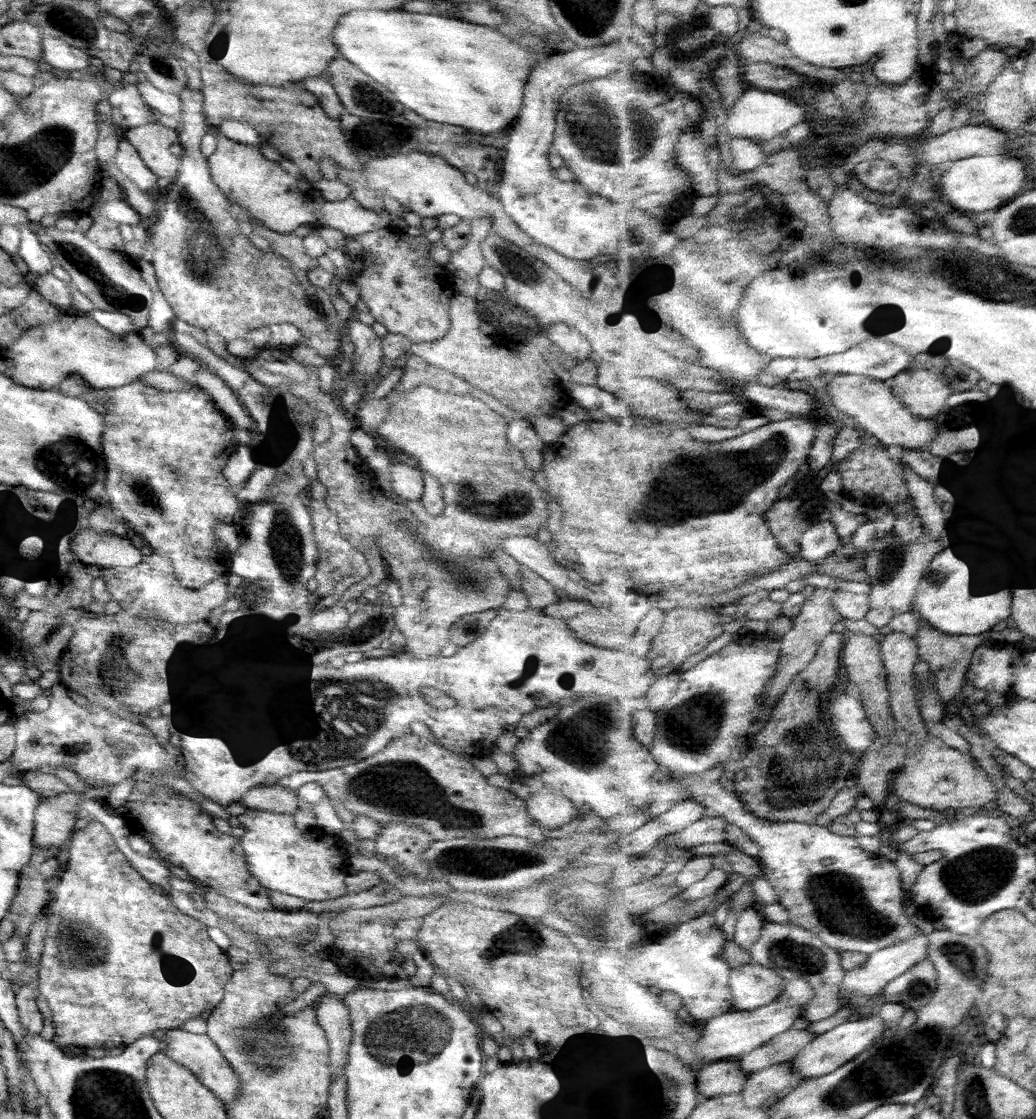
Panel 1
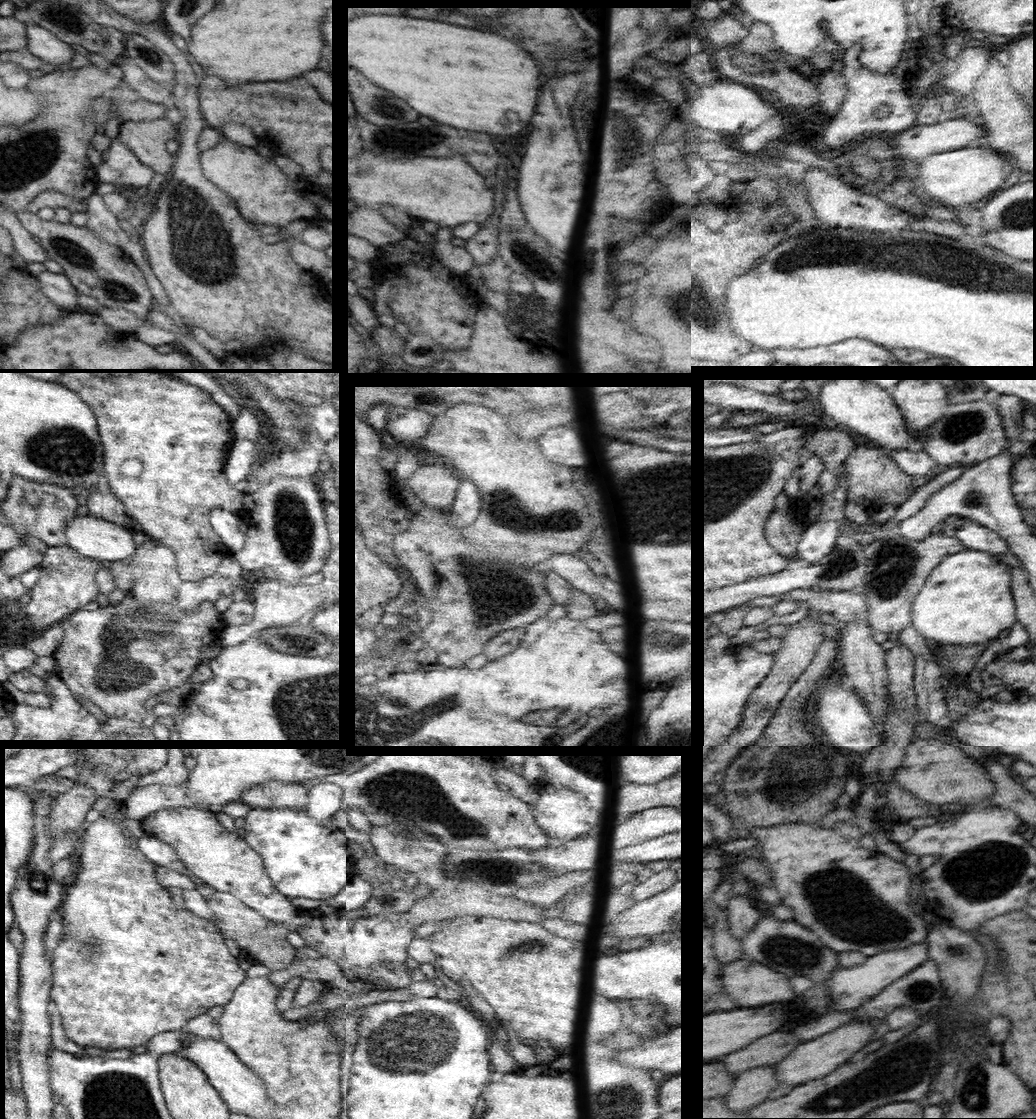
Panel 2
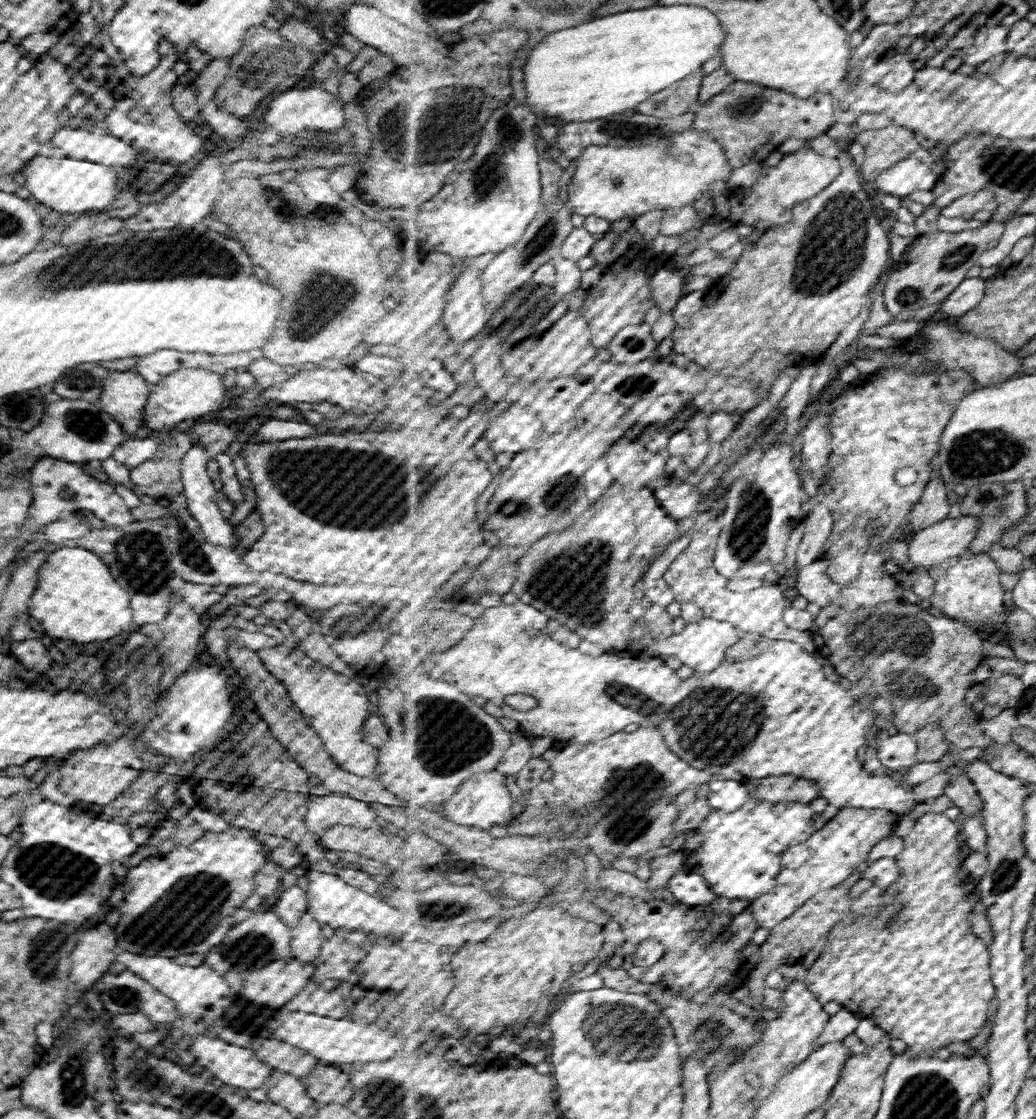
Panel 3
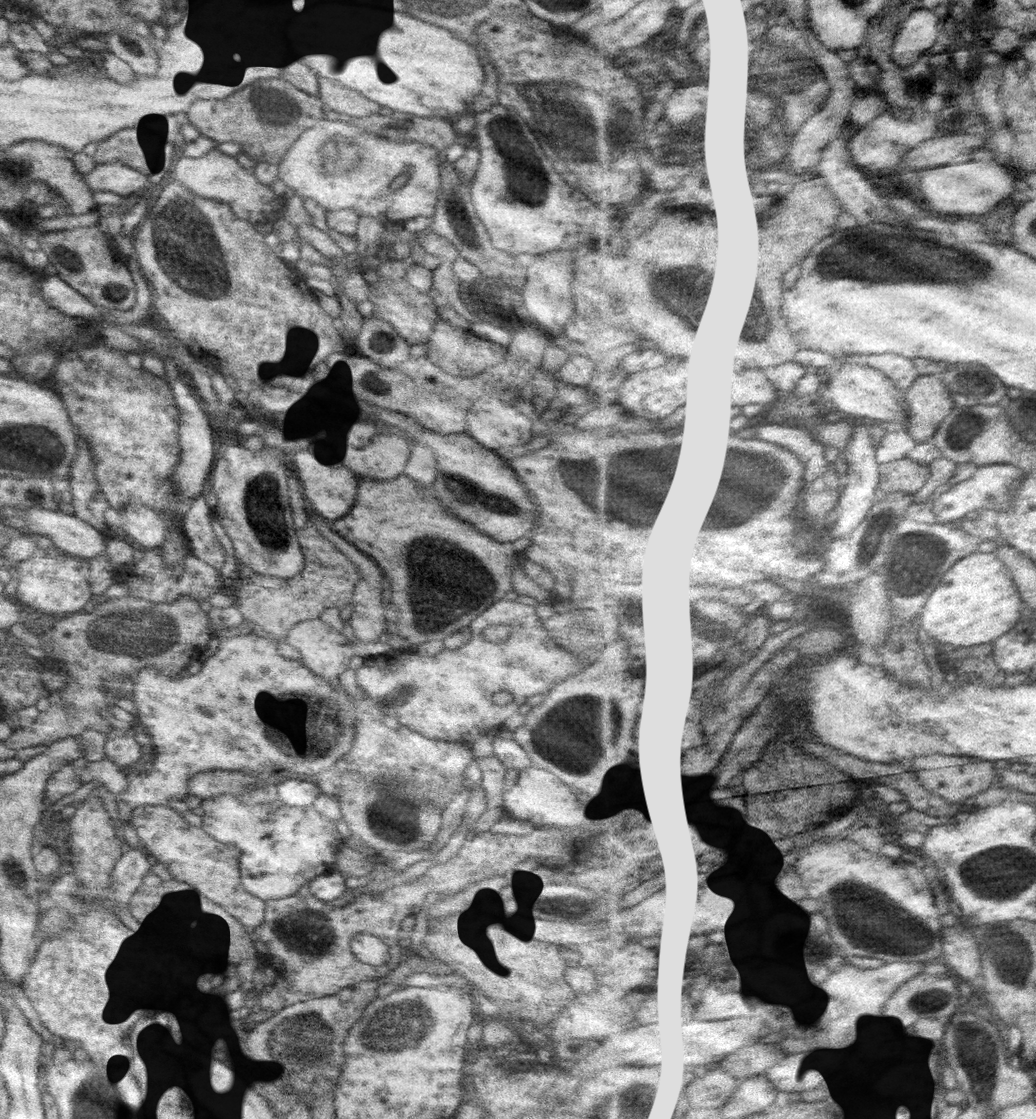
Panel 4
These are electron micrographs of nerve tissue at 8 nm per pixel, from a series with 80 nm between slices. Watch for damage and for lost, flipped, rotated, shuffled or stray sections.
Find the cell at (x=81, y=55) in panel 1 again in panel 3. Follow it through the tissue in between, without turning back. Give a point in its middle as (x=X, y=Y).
(x=993, y=41)

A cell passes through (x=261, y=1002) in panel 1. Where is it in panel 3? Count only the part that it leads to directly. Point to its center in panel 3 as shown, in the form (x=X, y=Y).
(x=736, y=1092)

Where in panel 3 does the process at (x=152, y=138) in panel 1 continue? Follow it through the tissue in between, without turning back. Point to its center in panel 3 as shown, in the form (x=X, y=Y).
(x=883, y=147)

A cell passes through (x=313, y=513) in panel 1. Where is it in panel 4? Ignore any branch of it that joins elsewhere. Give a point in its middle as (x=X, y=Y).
(x=327, y=577)

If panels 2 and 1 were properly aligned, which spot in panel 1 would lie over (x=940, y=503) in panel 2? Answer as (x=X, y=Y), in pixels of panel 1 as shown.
(x=935, y=496)

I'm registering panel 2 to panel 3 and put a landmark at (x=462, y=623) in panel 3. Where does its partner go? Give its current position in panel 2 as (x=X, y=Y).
(x=611, y=636)

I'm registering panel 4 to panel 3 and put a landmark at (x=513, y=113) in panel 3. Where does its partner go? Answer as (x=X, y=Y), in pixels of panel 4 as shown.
(x=501, y=111)

